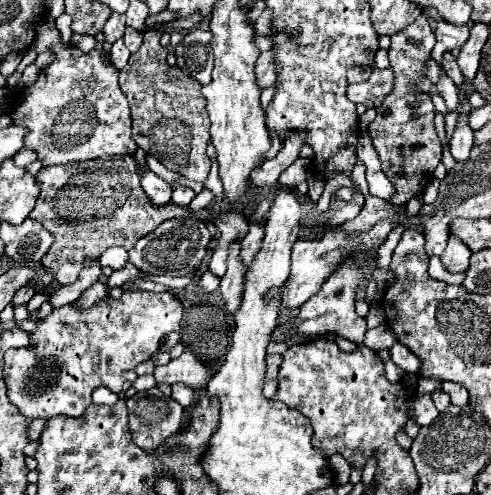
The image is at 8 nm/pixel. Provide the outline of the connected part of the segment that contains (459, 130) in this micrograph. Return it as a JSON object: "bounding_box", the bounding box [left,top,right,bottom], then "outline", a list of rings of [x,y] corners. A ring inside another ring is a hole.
{"bounding_box":[450,118,474,162],"outline":[[[458,118],[456,130],[454,130],[452,140],[450,140],[450,152],[452,152],[452,156],[454,156],[456,162],[464,162],[468,158],[470,148],[474,146],[472,138],[474,138],[472,128],[466,128],[466,124],[462,124],[462,120]]]}

